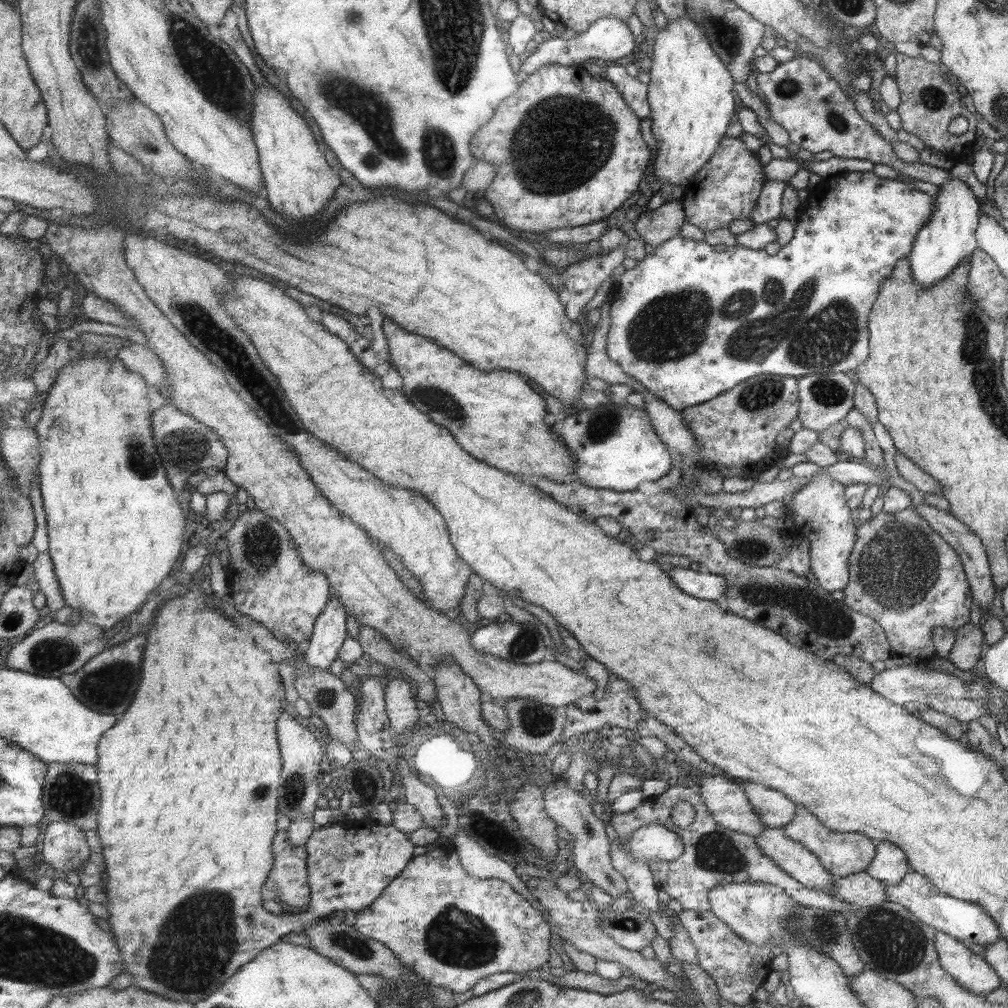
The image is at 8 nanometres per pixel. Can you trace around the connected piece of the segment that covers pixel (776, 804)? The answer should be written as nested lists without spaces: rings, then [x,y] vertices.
[[[744,782],[743,792],[748,797],[749,806],[752,806],[752,810],[766,827],[782,828],[793,821],[797,805],[781,791]]]

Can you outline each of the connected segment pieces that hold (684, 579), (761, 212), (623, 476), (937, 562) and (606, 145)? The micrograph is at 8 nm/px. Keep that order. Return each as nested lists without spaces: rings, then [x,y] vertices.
[[[674,566],[667,570],[672,574],[673,582],[685,594],[692,595],[693,598],[713,601],[721,598],[728,587],[726,580],[719,575],[712,575],[707,572],[700,573],[687,568]]]
[[[770,180],[761,190],[760,198],[747,217],[753,225],[766,224],[771,219],[778,219],[781,214],[781,198],[785,191],[785,182]]]
[[[612,400],[595,409],[580,407],[567,411],[548,430],[556,434],[574,458],[574,478],[595,489],[635,491],[639,482],[659,480],[671,468],[669,450],[657,438],[646,412],[633,409],[624,401]]]
[[[914,506],[895,514],[880,511],[859,526],[856,544],[849,557],[849,582],[837,595],[845,606],[880,623],[891,652],[925,663],[935,655],[930,637],[931,628],[946,626],[955,629],[969,622],[972,596],[963,562],[956,550],[916,513]]]
[[[543,64],[539,70],[529,74],[525,78],[525,86],[521,86],[521,94],[513,94],[513,98],[502,101],[490,121],[474,135],[472,142],[470,142],[470,152],[475,160],[488,162],[497,168],[495,178],[484,189],[484,199],[492,208],[499,223],[508,230],[513,230],[513,232],[523,231],[535,233],[538,236],[559,228],[575,229],[577,226],[604,221],[605,216],[609,216],[615,208],[619,208],[621,202],[625,198],[629,198],[629,194],[637,188],[637,184],[641,180],[641,174],[645,172],[645,168],[651,160],[651,152],[639,136],[639,120],[627,108],[625,101],[615,91],[615,87],[611,82],[605,78],[599,80],[591,78],[591,75],[583,70],[581,65],[561,66],[560,64]]]

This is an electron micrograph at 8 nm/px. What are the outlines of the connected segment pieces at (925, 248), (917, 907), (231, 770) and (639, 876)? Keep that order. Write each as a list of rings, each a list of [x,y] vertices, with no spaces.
[[[948,173],[948,181],[944,182],[941,186],[938,194],[933,197],[933,212],[931,219],[927,222],[927,225],[923,226],[923,229],[919,230],[915,238],[915,243],[912,246],[912,251],[907,258],[909,267],[912,268],[913,279],[916,281],[916,285],[920,288],[927,288],[933,286],[936,282],[944,280],[945,277],[949,277],[963,261],[970,258],[973,251],[976,250],[976,228],[979,224],[979,202],[973,196],[972,192],[967,188],[967,185],[963,181],[953,177]]]
[[[912,869],[905,873],[900,884],[884,886],[889,901],[904,906],[922,923],[932,926],[936,931],[948,934],[966,945],[980,944],[989,945],[1001,939],[999,927],[989,918],[987,911],[975,902],[953,898],[951,895],[941,894],[925,875],[919,874]]]
[[[193,576],[182,580],[187,591],[179,596],[171,597],[157,608],[155,617],[149,623],[149,630],[145,632],[145,650],[141,658],[141,686],[137,692],[135,702],[167,702],[167,704],[131,704],[127,714],[115,728],[111,728],[105,738],[101,740],[101,756],[96,764],[100,770],[100,785],[102,788],[98,833],[103,841],[105,850],[103,858],[105,868],[110,874],[107,884],[107,910],[109,923],[113,927],[113,934],[120,946],[121,956],[127,964],[126,972],[133,975],[135,986],[151,991],[152,994],[173,1000],[187,1000],[197,1002],[215,993],[229,977],[260,954],[263,949],[276,944],[281,938],[312,926],[319,920],[330,918],[336,910],[351,910],[359,912],[367,909],[383,889],[407,866],[413,856],[413,845],[408,841],[406,833],[399,832],[392,825],[379,826],[370,819],[361,821],[343,821],[331,826],[325,826],[312,831],[307,839],[306,847],[306,875],[310,888],[310,902],[307,911],[295,914],[269,914],[261,908],[261,888],[267,873],[272,869],[273,857],[272,838],[275,836],[275,816],[277,816],[277,800],[279,791],[279,770],[281,770],[280,748],[277,748],[277,732],[275,722],[281,714],[283,702],[283,686],[277,674],[277,664],[272,661],[270,654],[252,639],[249,631],[242,629],[236,622],[226,617],[215,607],[210,607],[206,599],[213,597],[211,590],[205,589],[205,582]]]
[[[651,823],[651,825],[645,825],[639,828],[639,830],[633,831],[626,838],[626,844],[620,844],[620,841],[617,839],[610,845],[608,850],[613,868],[621,874],[628,886],[628,897],[631,901],[638,902],[644,908],[648,919],[655,927],[656,934],[667,941],[667,943],[673,937],[675,926],[673,919],[664,912],[661,903],[657,901],[658,888],[650,877],[646,862],[649,859],[670,861],[679,857],[682,850],[680,838],[673,831],[669,831],[663,825],[657,825],[657,823]]]

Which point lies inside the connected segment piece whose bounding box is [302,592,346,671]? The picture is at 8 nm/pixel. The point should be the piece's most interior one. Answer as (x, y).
(329, 631)

